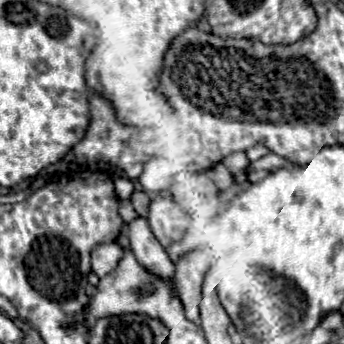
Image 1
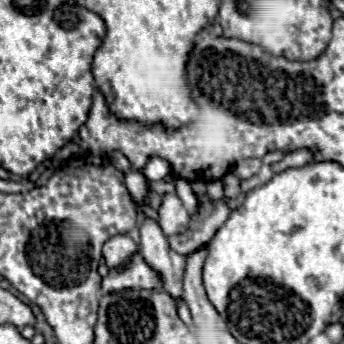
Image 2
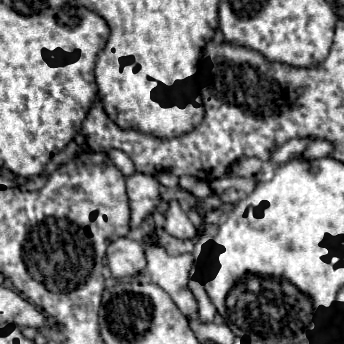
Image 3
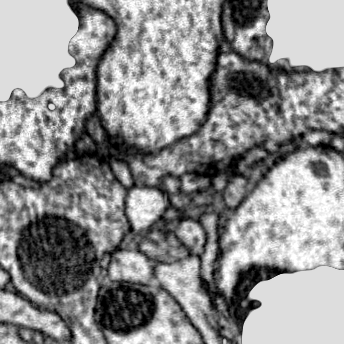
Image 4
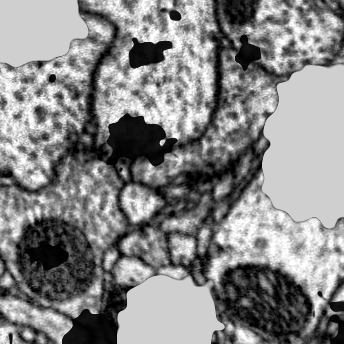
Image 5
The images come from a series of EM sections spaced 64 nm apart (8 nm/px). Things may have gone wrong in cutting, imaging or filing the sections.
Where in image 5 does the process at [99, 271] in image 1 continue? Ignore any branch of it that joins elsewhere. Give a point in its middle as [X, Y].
[132, 271]

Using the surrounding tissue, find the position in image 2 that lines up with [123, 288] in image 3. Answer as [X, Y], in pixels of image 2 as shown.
[123, 288]

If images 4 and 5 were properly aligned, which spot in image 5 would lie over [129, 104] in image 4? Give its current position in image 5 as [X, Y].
[134, 100]

